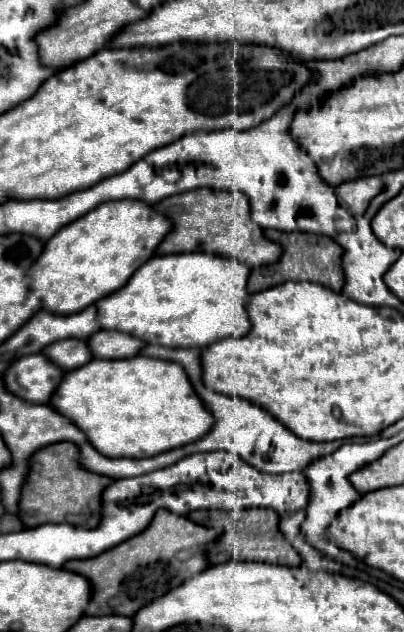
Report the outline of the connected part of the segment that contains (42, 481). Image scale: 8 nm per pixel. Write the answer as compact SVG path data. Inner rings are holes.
M74 443L48 445L30 457L30 471L18 501L18 519L24 527L44 523L96 527L100 521L100 493L110 481L110 477L88 473L78 465L78 449Z

